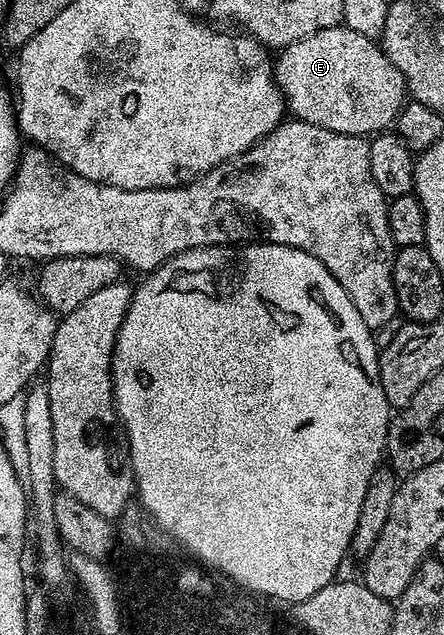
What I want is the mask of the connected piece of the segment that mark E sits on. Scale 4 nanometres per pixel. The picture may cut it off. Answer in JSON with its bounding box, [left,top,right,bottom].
[274,26,406,138]

